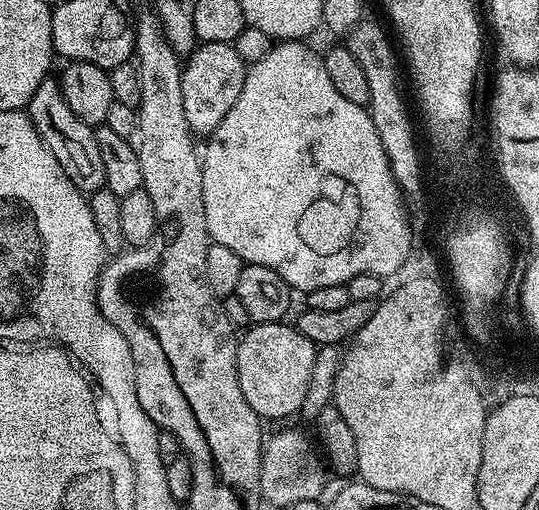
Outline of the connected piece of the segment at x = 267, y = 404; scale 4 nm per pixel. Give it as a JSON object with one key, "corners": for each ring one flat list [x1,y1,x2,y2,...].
{"corners":[[288,321,258,322,250,325,240,335,237,344,237,375,239,376,239,388,243,388,243,396,247,404,257,413,262,420,268,418,285,418,288,414,296,415,301,409,303,398,307,395,308,381,311,379,312,364,316,358,318,347,314,346,307,336,303,336,296,325]]}

